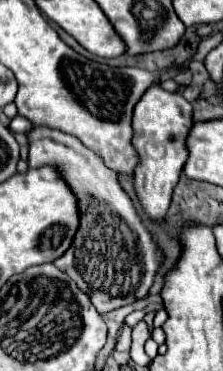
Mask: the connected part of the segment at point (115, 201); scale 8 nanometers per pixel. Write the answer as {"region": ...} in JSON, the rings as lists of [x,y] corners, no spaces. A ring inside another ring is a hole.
{"region":[[[34,126],[28,134],[30,140],[30,168],[54,164],[64,180],[70,184],[80,204],[80,228],[72,246],[54,264],[66,272],[82,292],[86,292],[100,314],[126,304],[134,304],[148,296],[150,286],[160,270],[164,252],[152,240],[152,234],[142,224],[132,198],[118,182],[118,174],[110,170],[92,150],[88,150],[76,136],[48,126]],[[98,204],[98,216],[96,216]]]}

